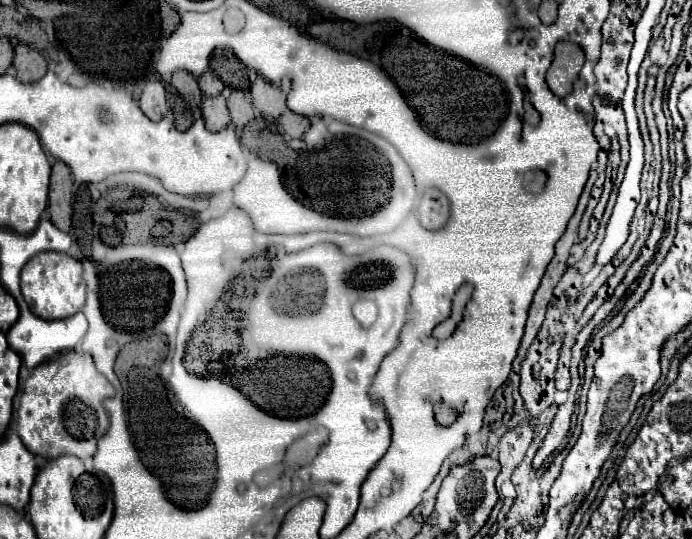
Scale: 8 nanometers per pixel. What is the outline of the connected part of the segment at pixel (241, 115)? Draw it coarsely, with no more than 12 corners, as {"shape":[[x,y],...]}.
{"shape":[[232,90],[228,110],[242,128],[254,118],[250,92]]}

